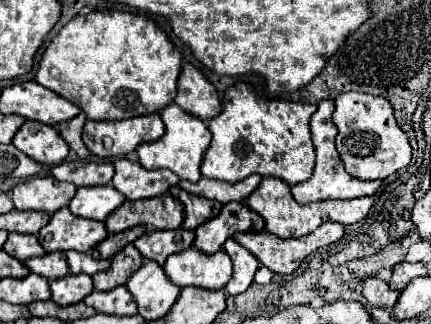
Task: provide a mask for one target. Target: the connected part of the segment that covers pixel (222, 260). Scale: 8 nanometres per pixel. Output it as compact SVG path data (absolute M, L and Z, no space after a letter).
M189 247L181 253L173 253L165 263L167 277L179 287L203 287L203 289L223 289L231 277L231 259L221 249L213 255Z

